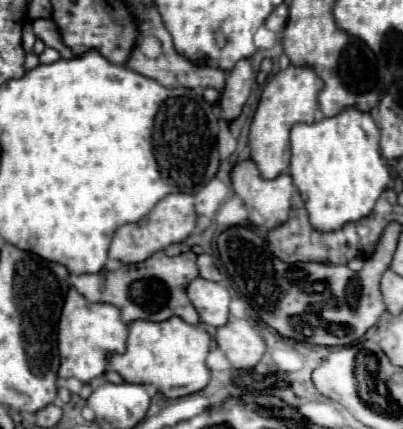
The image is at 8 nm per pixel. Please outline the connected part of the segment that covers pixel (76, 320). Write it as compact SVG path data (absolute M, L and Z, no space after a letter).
M75 288L69 290L61 320L59 320L59 378L77 378L89 384L95 378L103 378L109 368L111 354L123 354L127 340L127 324L111 304L91 304Z

